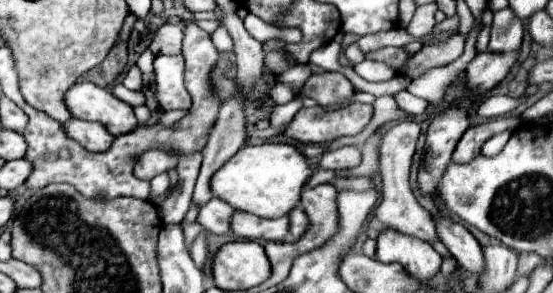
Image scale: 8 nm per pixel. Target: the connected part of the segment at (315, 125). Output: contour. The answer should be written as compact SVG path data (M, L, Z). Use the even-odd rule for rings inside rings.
M359 102L338 111L302 107L288 123L284 135L300 143L328 143L342 135L358 135L372 121L372 116L372 106Z

